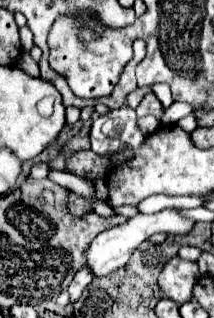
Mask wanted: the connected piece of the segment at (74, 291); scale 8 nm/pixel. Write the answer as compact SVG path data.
M85 266L85 268L81 268L77 274L75 274L75 278L73 278L73 282L69 284L69 294L71 294L71 302L75 302L79 296L81 296L81 292L85 290L85 286L89 284L89 282L93 282L93 278L95 278L95 274Z

